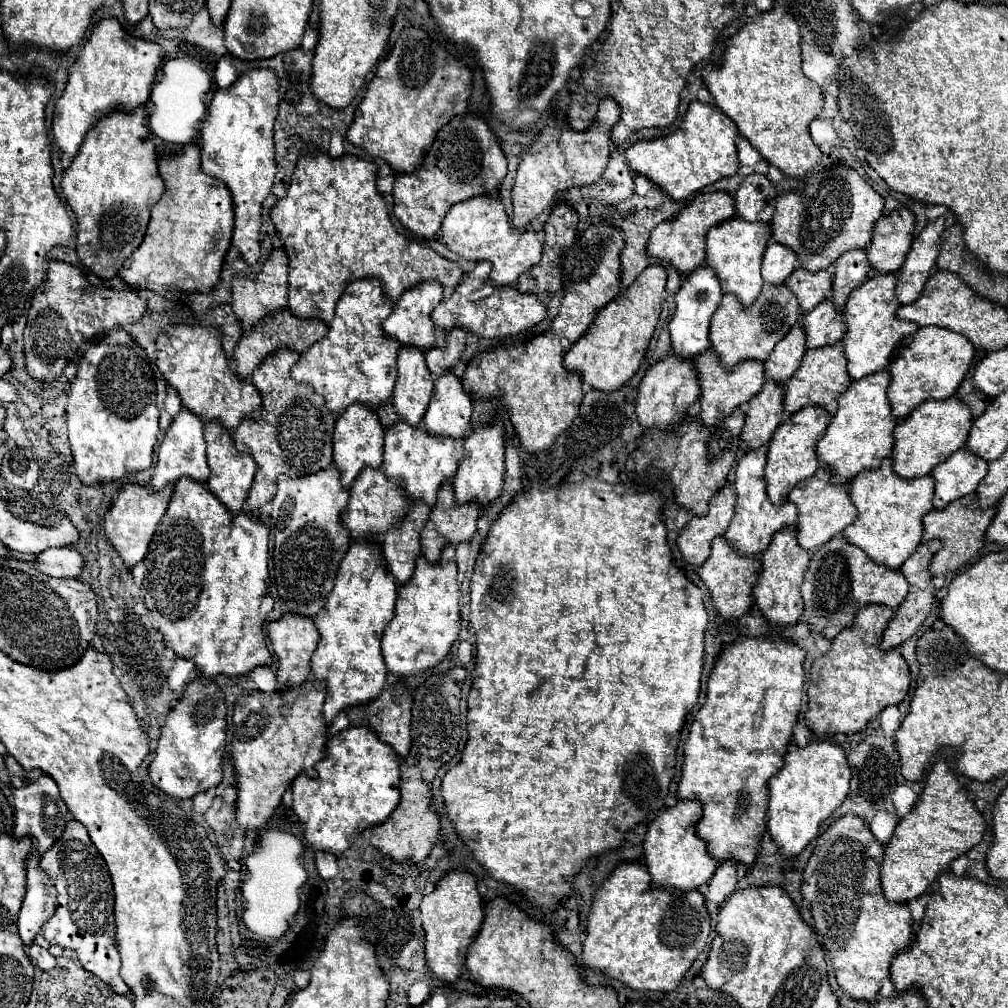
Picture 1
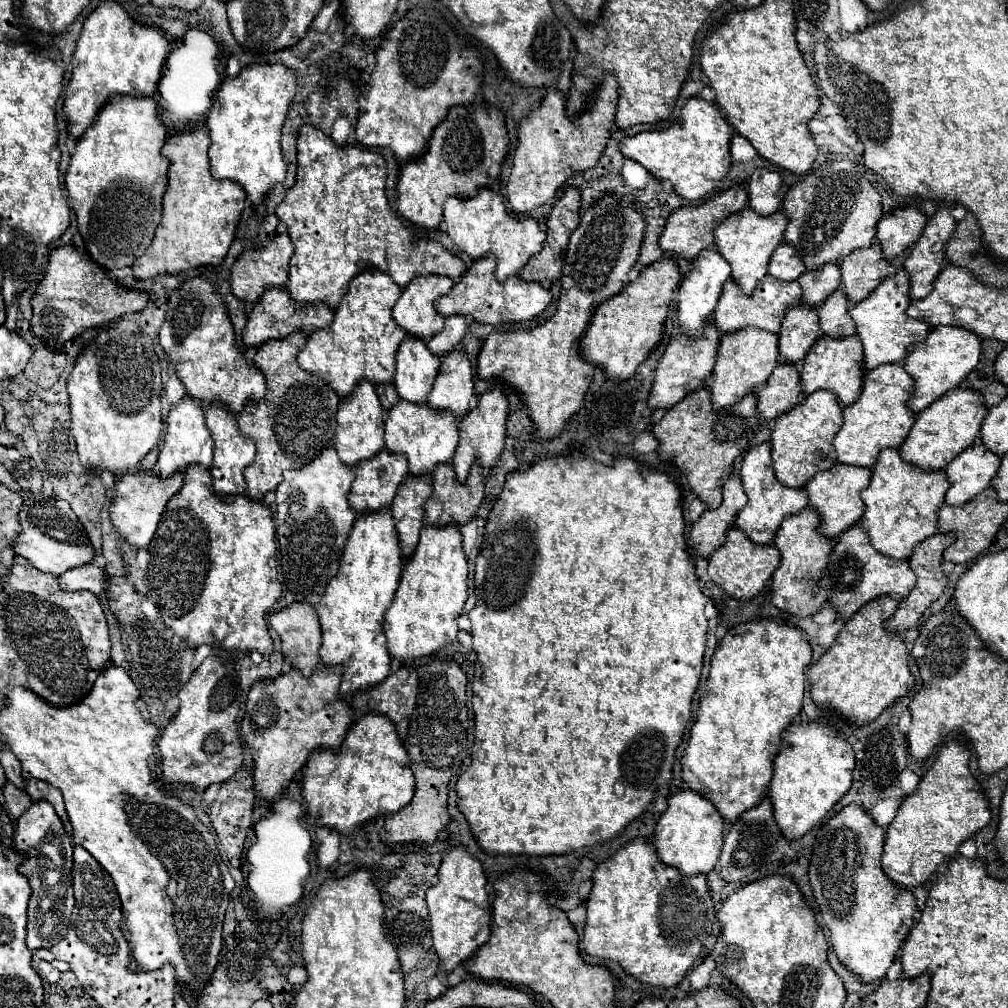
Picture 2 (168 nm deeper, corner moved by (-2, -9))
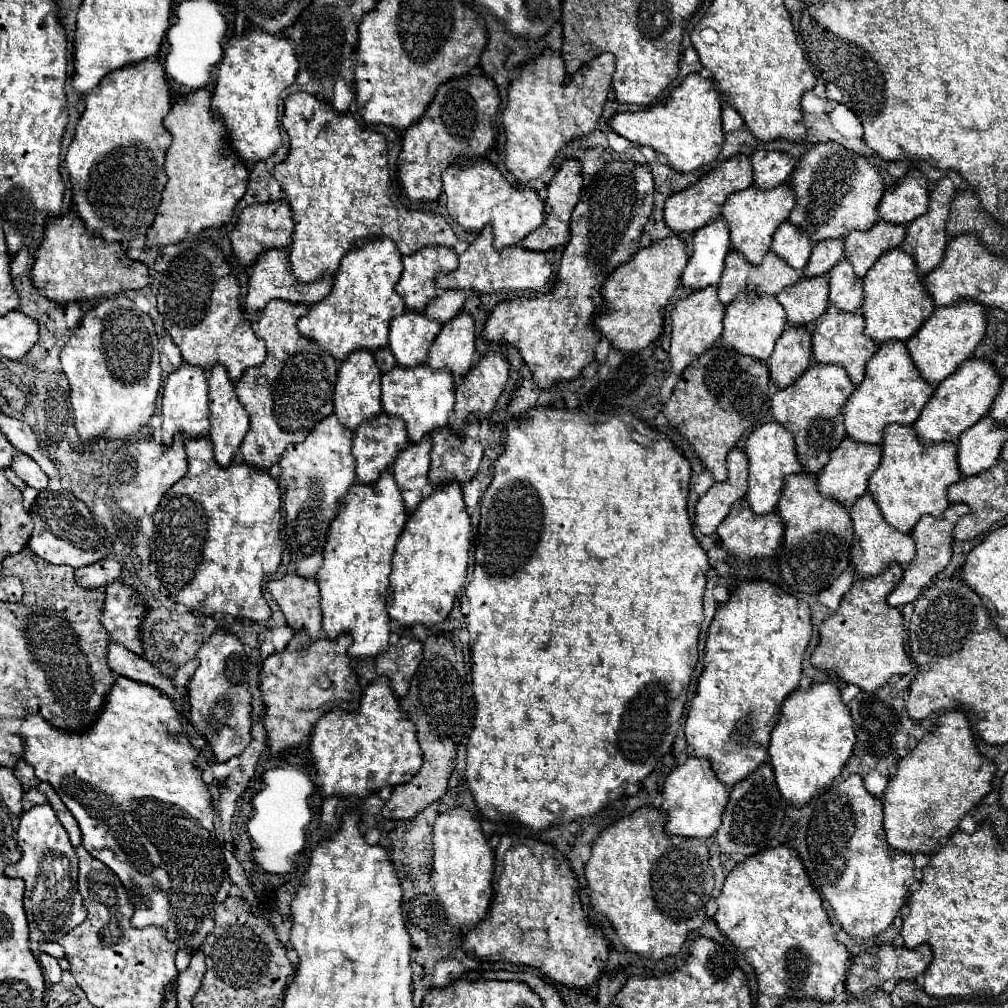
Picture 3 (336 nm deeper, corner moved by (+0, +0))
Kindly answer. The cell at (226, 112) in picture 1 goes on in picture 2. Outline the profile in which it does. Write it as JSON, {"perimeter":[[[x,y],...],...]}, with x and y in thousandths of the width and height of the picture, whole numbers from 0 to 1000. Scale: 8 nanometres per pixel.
{"perimeter":[[[250,63],[250,65],[242,67],[234,77],[224,77],[220,81],[220,85],[216,87],[216,91],[212,95],[212,103],[206,111],[206,117],[204,117],[204,127],[206,127],[208,139],[210,139],[210,143],[206,147],[210,175],[216,179],[230,179],[230,181],[238,183],[244,190],[244,196],[246,196],[252,212],[258,218],[264,214],[264,204],[262,204],[264,192],[268,192],[274,183],[280,183],[282,175],[284,175],[284,163],[282,163],[280,151],[278,151],[278,129],[282,123],[288,99],[292,97],[292,91],[294,91],[294,77],[292,77],[292,71],[288,71],[284,65]]]}

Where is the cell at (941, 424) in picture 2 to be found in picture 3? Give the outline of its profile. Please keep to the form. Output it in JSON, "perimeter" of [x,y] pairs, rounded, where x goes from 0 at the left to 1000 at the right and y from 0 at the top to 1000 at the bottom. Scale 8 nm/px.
{"perimeter":[[[962,354],[958,356],[948,370],[938,374],[927,388],[925,396],[915,406],[913,414],[907,420],[907,426],[911,434],[917,439],[935,439],[935,438],[950,438],[952,430],[970,420],[976,412],[980,412],[982,402],[986,394],[990,392],[990,386],[994,382],[992,372],[988,372],[988,366],[978,356]]]}

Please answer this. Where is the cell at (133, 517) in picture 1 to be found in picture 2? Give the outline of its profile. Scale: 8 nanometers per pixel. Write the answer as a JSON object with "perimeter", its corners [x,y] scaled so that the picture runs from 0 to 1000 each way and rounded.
{"perimeter":[[[133,470],[133,472],[121,472],[115,478],[115,494],[109,502],[109,516],[117,530],[133,544],[147,544],[159,512],[165,504],[165,498],[181,484],[183,472],[169,472],[165,476],[155,474],[153,470]]]}

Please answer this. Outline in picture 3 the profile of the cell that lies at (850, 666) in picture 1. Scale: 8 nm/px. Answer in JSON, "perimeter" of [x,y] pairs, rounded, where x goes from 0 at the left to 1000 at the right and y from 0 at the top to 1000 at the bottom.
{"perimeter":[[[883,559],[879,566],[865,572],[851,572],[841,588],[835,592],[833,602],[815,616],[813,638],[806,646],[806,660],[810,664],[821,664],[831,670],[833,676],[851,680],[855,686],[865,688],[873,680],[881,678],[885,670],[897,670],[905,666],[905,656],[897,644],[895,610],[889,602],[879,598],[879,592],[895,572],[893,559]]]}

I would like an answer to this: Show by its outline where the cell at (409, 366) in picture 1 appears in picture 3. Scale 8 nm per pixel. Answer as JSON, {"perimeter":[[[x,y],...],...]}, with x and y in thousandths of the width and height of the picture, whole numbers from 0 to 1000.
{"perimeter":[[[401,309],[387,320],[387,344],[399,364],[411,364],[425,356],[425,346],[433,336],[437,320],[425,316],[419,309]]]}

